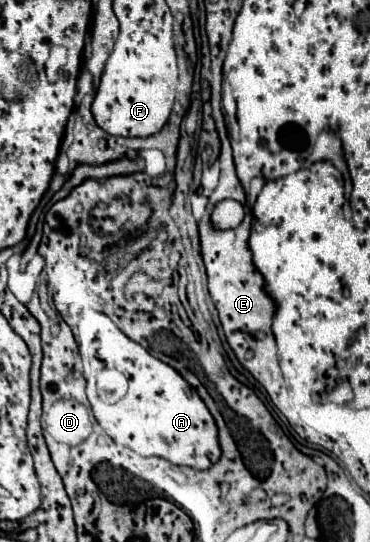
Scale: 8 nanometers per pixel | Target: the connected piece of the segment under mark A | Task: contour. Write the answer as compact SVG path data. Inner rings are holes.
M83 312L75 326L75 340L83 360L83 376L87 380L87 396L91 398L93 414L109 436L121 440L141 456L159 456L177 466L205 470L219 460L221 448L217 442L215 420L207 412L203 400L199 400L199 394L183 380L183 376L179 376L179 372L127 338L103 312ZM101 368L117 368L129 378L129 392L117 404L99 402L95 378Z

